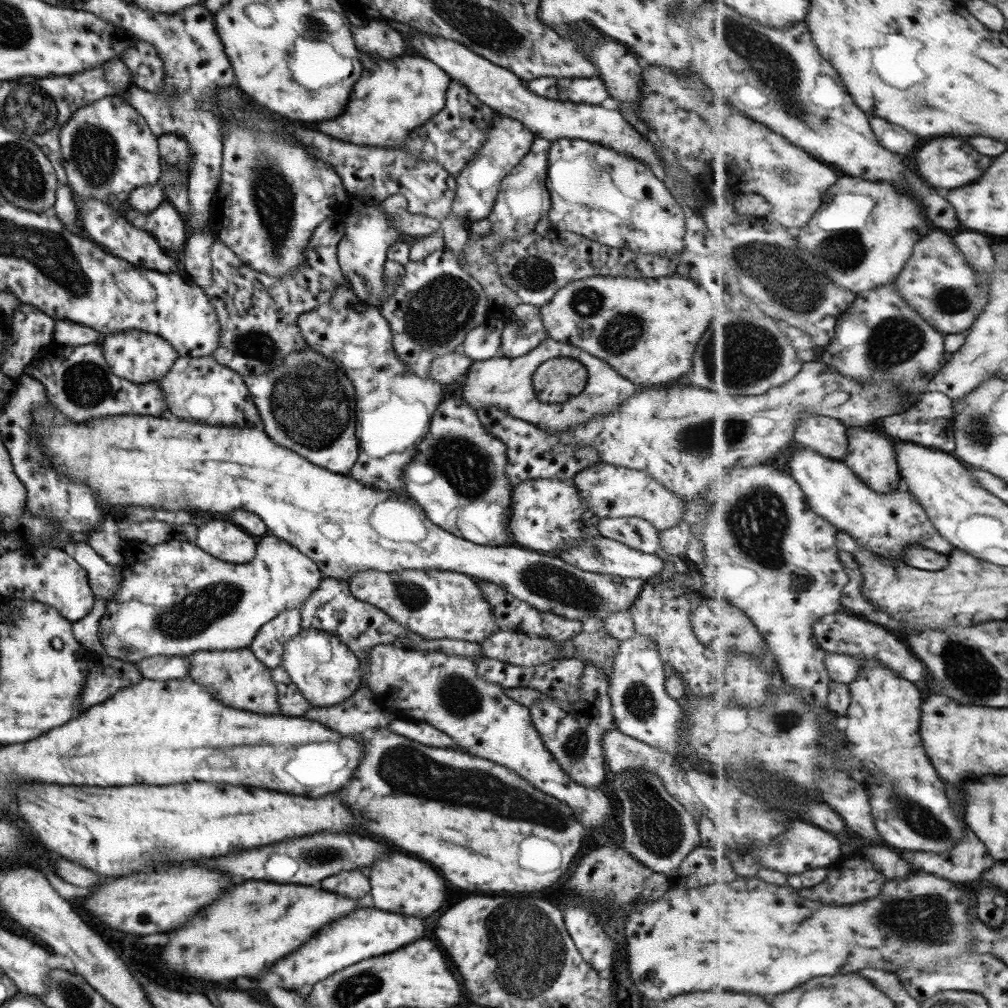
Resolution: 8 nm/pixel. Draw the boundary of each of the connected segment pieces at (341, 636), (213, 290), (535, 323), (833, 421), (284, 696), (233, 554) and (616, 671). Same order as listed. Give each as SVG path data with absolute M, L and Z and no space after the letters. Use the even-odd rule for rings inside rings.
M323 578L319 586L315 590L312 590L312 593L301 603L298 609L301 619L300 625L303 629L320 630L324 633L335 635L358 658L363 657L364 652L375 645L397 646L397 644L412 643L419 639L427 639L408 632L404 626L401 626L398 622L393 622L382 610L371 606L371 604L357 600L344 580Z
M337 217L327 218L320 222L320 225L315 227L308 245L305 247L304 264L298 266L294 272L282 274L281 277L267 276L245 266L231 249L228 249L223 242L215 239L209 249L212 283L207 288L203 288L203 294L207 296L207 302L209 302L219 322L218 347L210 357L220 366L226 367L245 378L249 375L265 375L265 373L273 371L274 365L281 365L283 359L290 352L306 348L306 342L296 326L297 317L329 302L337 285L345 285L350 288L336 261L336 246L343 233L343 224Z
M519 304L511 312L501 332L500 345L495 357L516 358L547 339L541 323L539 308Z
M803 413L798 418L795 442L819 451L829 459L843 460L849 453L848 427L838 418Z
M281 665L271 668L271 676L278 692L278 701L282 714L291 717L303 716L304 712L311 706L302 697L300 690L291 682L285 669Z
M207 522L196 532L193 544L219 560L233 564L249 562L256 553L257 538L233 523Z
M635 633L631 638L619 640L618 645L612 656L612 673L608 679L607 690L613 727L625 736L666 752L669 756L681 758L683 706L664 689L668 667L659 660L650 638L642 634Z

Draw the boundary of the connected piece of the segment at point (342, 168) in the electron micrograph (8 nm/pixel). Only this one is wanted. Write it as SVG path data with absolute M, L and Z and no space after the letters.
M299 126L286 128L291 136L304 144L306 152L328 163L340 178L347 194L356 194L357 191L362 201L374 199L374 202L381 202L388 196L400 194L406 198L408 209L413 214L424 214L439 222L445 217L453 217L451 207L456 182L454 177L435 161L420 161L420 158L409 157L407 151L399 148L353 146L333 140L325 134L317 134L313 130L303 130Z

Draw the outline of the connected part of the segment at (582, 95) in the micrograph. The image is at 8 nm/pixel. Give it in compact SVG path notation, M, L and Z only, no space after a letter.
M539 77L524 83L533 94L551 101L595 106L608 97L604 82L597 77Z

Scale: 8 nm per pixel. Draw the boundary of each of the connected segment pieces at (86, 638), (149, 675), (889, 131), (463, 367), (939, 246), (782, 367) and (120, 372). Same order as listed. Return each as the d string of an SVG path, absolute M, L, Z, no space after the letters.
M95 598L92 609L78 621L72 623L75 640L85 649L100 653L102 650L98 637L98 626L104 611L105 600Z
M157 655L134 662L142 678L155 680L185 679L188 676L188 658Z
M870 117L870 123L883 146L887 146L886 149L891 152L897 152L898 155L905 154L915 150L919 144L919 138L915 134L884 118Z
M457 348L431 361L428 376L441 386L449 386L465 375L471 364L472 361Z
M935 228L918 242L906 268L895 280L903 299L906 299L927 323L931 323L931 327L935 327L945 336L963 333L974 326L991 302L990 286L993 285L993 274L976 274L954 242L954 234Z
M752 303L747 304L745 308L741 308L739 312L741 312L741 318L739 318L739 324L737 324L737 358L735 358L735 310L729 308L729 312L725 316L721 312L717 316L712 315L712 318L721 318L721 320L719 322L711 320L711 324L707 326L702 338L699 338L698 344L695 345L691 369L683 376L681 383L702 388L703 390L711 390L714 393L727 393L731 396L751 396L765 394L775 386L783 386L801 372L804 362L799 360L799 356L795 352L795 346L791 346L789 338L779 328L779 319L763 314L763 312L759 311L759 306Z
M125 330L119 334L105 335L99 343L108 369L115 376L135 384L145 384L158 379L179 358L175 349L164 338L141 330Z

